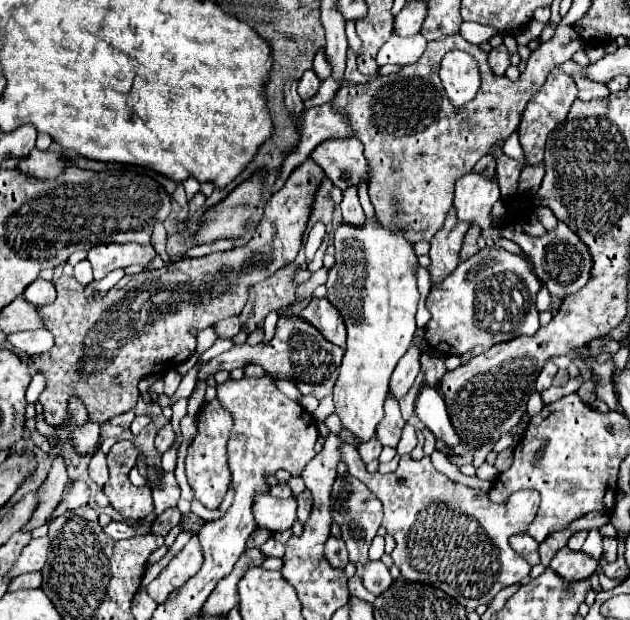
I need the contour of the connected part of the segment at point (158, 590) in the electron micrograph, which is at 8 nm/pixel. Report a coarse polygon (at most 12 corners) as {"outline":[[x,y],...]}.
{"outline":[[199,537],[189,543],[147,585],[147,595],[163,603],[201,569]]}

